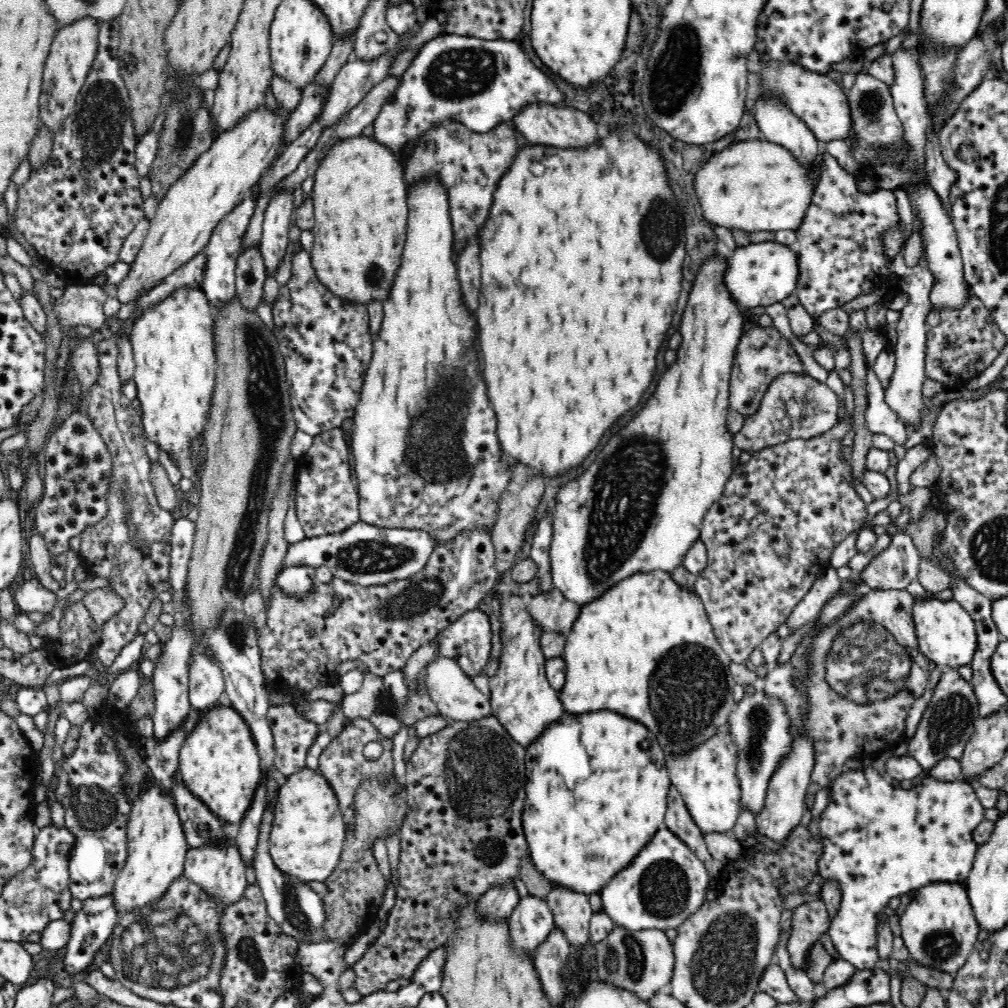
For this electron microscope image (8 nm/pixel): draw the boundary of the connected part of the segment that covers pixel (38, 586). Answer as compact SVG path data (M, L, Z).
M37 578L26 580L20 588L16 588L13 591L13 598L17 611L22 613L40 612L46 615L58 604L56 592L48 589Z

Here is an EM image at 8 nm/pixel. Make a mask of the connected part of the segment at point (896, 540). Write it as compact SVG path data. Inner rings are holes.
M906 534L893 536L891 544L854 579L864 583L865 588L905 589L910 582L918 580L920 556L910 537Z

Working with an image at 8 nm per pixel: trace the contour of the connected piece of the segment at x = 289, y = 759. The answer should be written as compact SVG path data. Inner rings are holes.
M271 704L266 712L274 739L273 765L285 778L307 766L308 747L319 731L316 723L304 720L289 704Z

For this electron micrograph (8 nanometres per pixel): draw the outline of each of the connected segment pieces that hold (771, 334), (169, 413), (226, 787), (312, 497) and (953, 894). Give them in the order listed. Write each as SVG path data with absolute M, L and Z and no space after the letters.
M754 325L741 336L732 366L729 387L729 408L736 410L744 419L758 412L769 385L783 374L807 374L806 368L790 340L774 325Z
M180 285L171 295L146 307L133 320L129 330L135 362L133 380L138 387L137 399L142 404L140 414L144 430L158 449L177 457L181 476L191 480L195 478L196 468L189 460L191 445L188 440L203 434L216 384L214 323L214 307L201 287Z
M232 705L204 709L179 750L178 771L192 794L204 801L217 818L236 828L250 806L261 779L262 761L250 725Z
M340 427L313 436L312 446L298 462L296 514L308 538L344 532L360 520L359 494L352 485L350 450L344 435Z
M965 883L926 884L911 892L911 902L899 918L901 937L910 956L927 967L954 974L966 962L983 935Z

